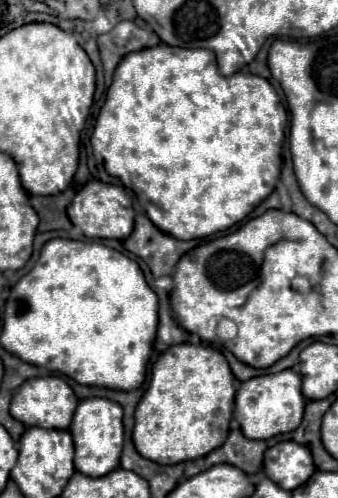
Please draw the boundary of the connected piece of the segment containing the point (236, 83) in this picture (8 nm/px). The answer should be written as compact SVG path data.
M160 43L150 49L140 49L134 53L128 53L114 71L114 81L106 93L106 101L100 109L100 115L96 119L96 127L92 133L92 147L96 153L104 157L104 169L108 175L118 177L124 187L132 189L144 207L150 221L164 233L176 237L176 239L200 239L210 237L218 231L226 231L232 225L240 223L256 205L260 205L276 187L276 181L280 177L282 165L282 141L284 141L284 125L288 119L288 111L282 105L278 93L274 87L252 73L234 73L230 77L224 77L218 73L216 57L210 49L182 49L182 47L170 47L166 43Z

